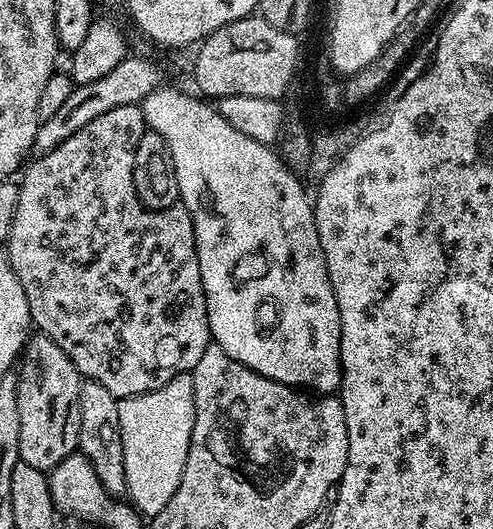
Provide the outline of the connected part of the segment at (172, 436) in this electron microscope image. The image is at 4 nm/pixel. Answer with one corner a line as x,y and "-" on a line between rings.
178,374
169,384
141,396
119,399
121,448
125,448
126,497
136,510
140,506
165,508
181,484
189,444
193,436
195,405
190,374

